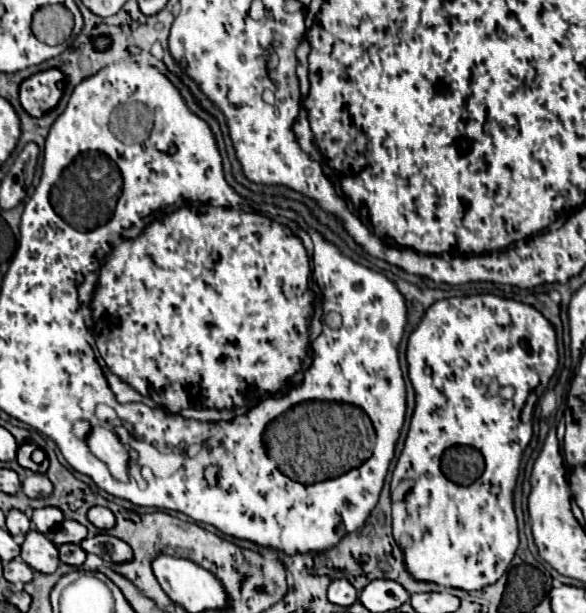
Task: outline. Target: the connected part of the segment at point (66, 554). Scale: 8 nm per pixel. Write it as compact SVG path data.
M67 543L67 545L59 547L61 561L67 563L67 565L73 565L73 567L81 567L83 561L85 561L85 555L87 553L79 545L73 545L73 543Z

